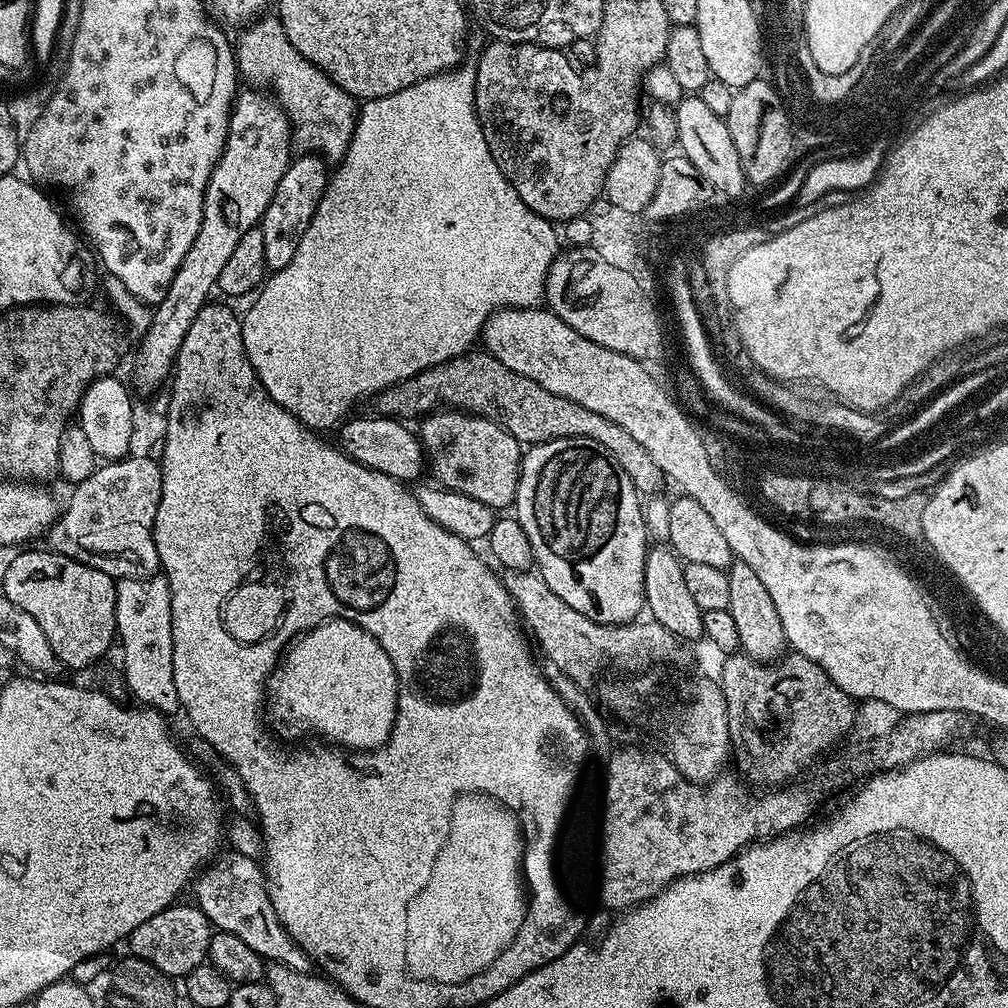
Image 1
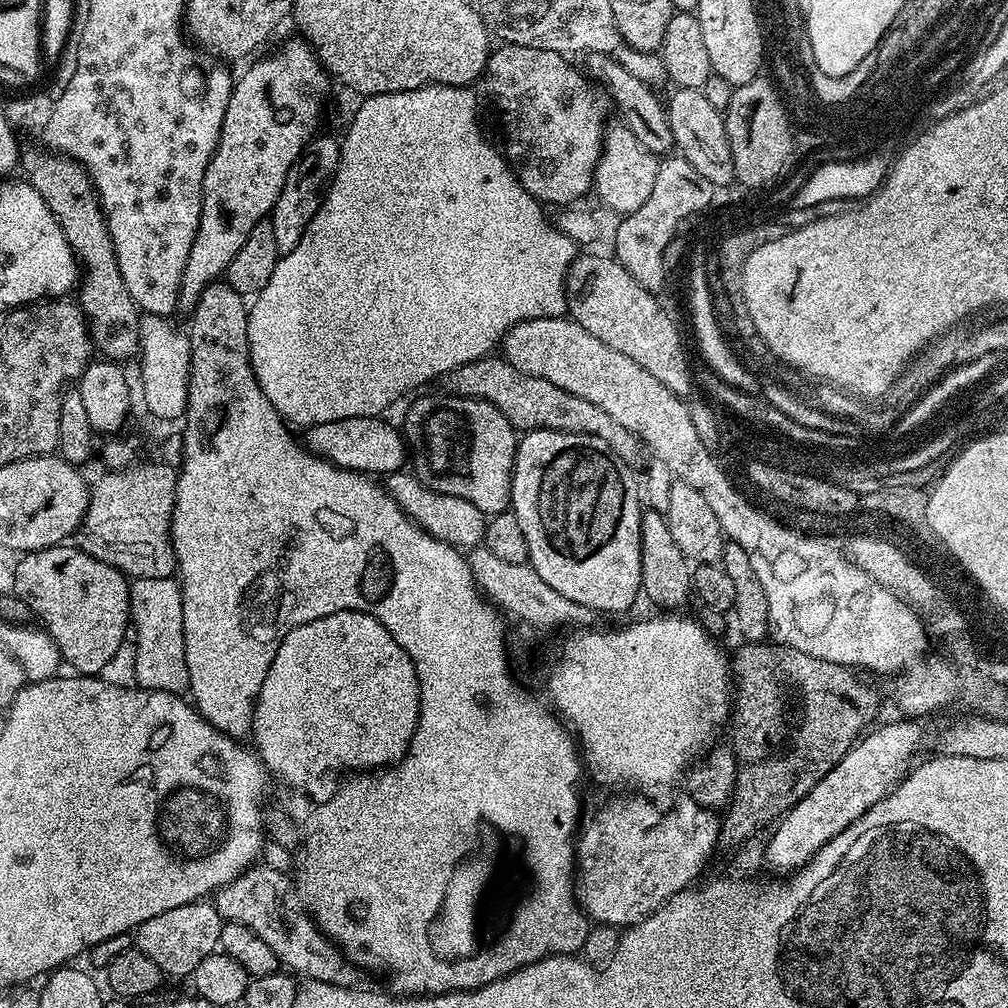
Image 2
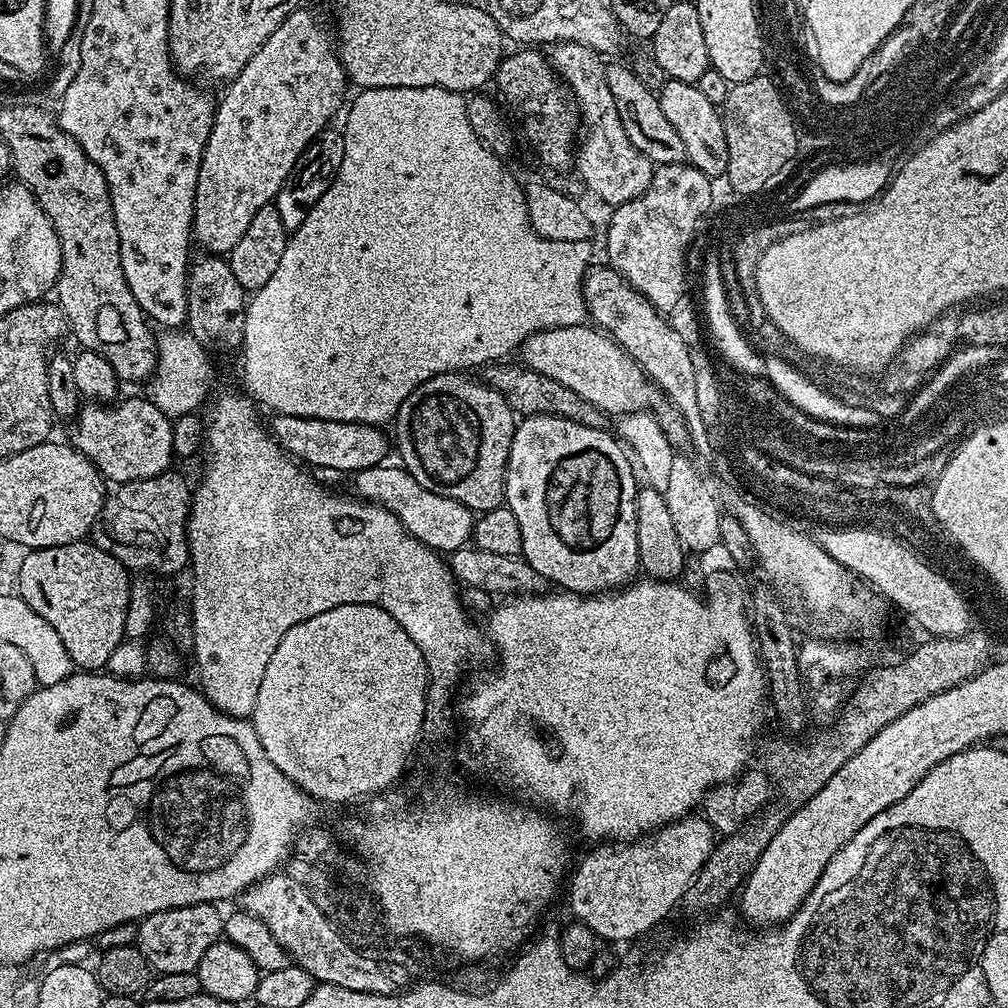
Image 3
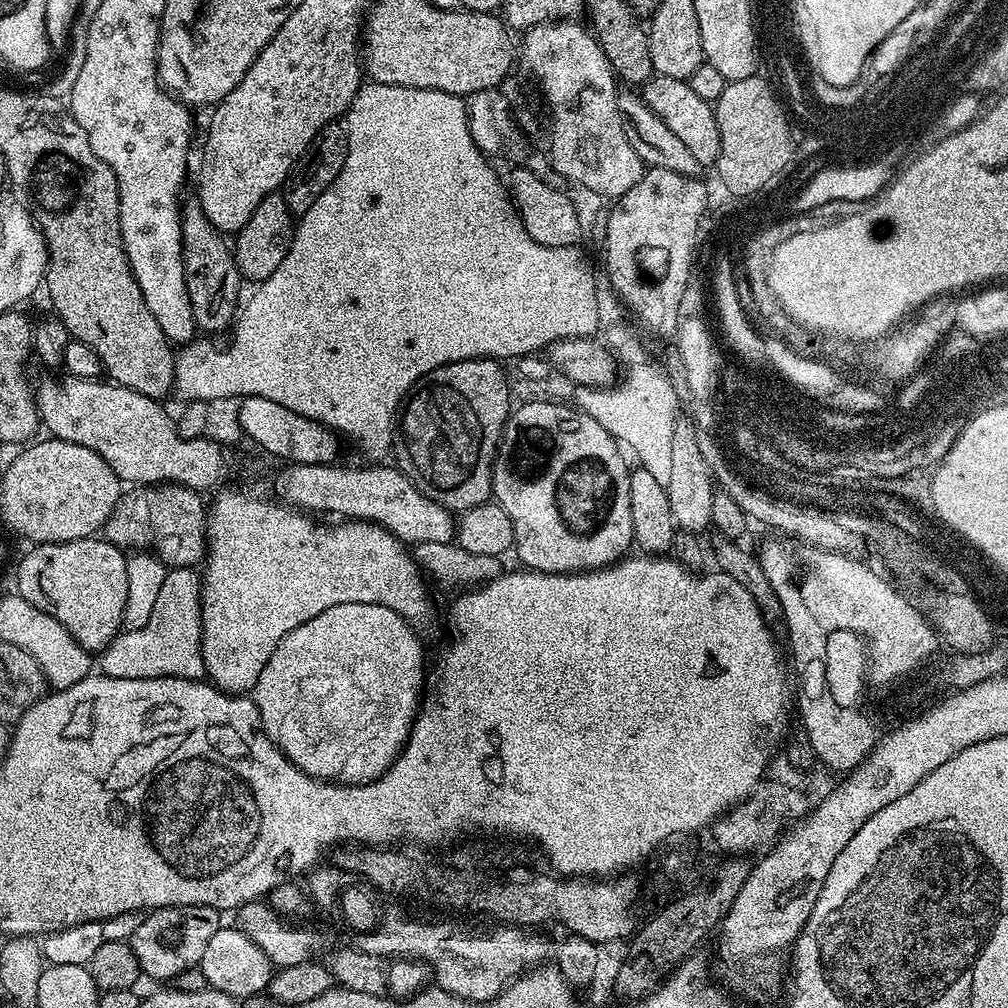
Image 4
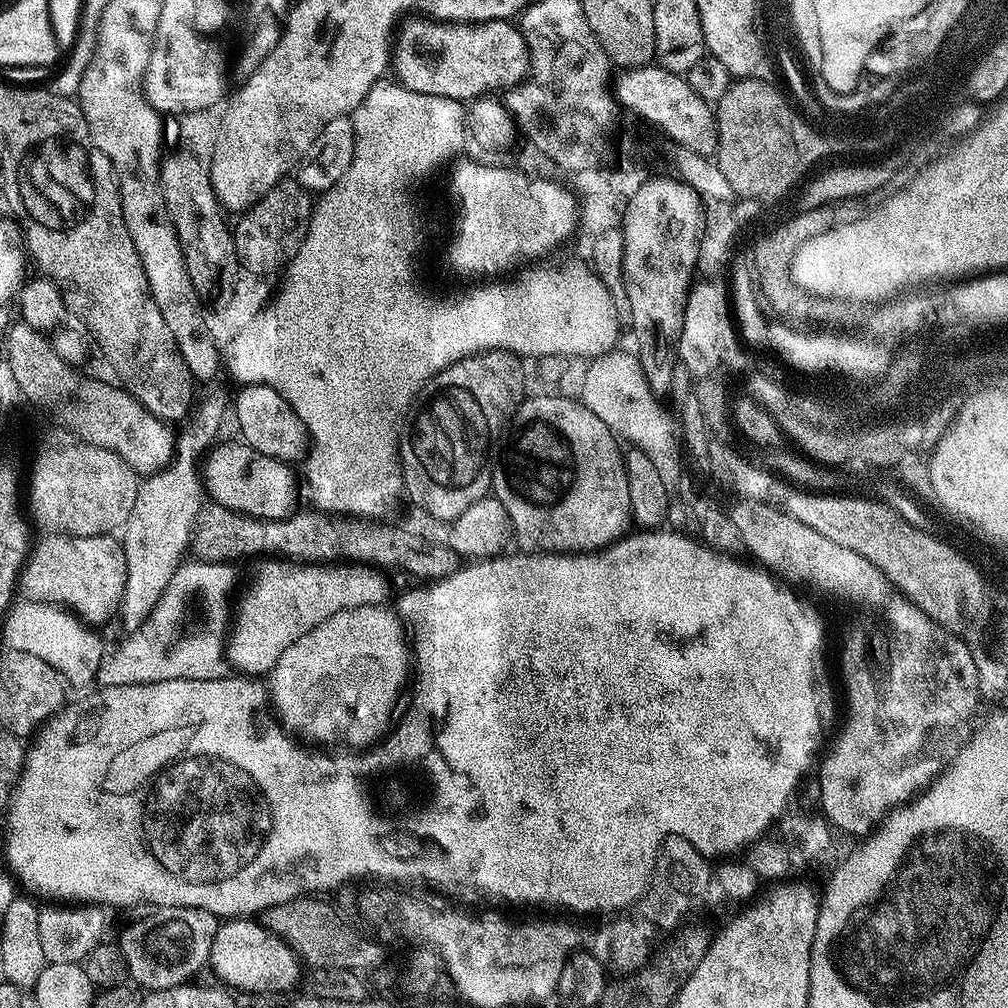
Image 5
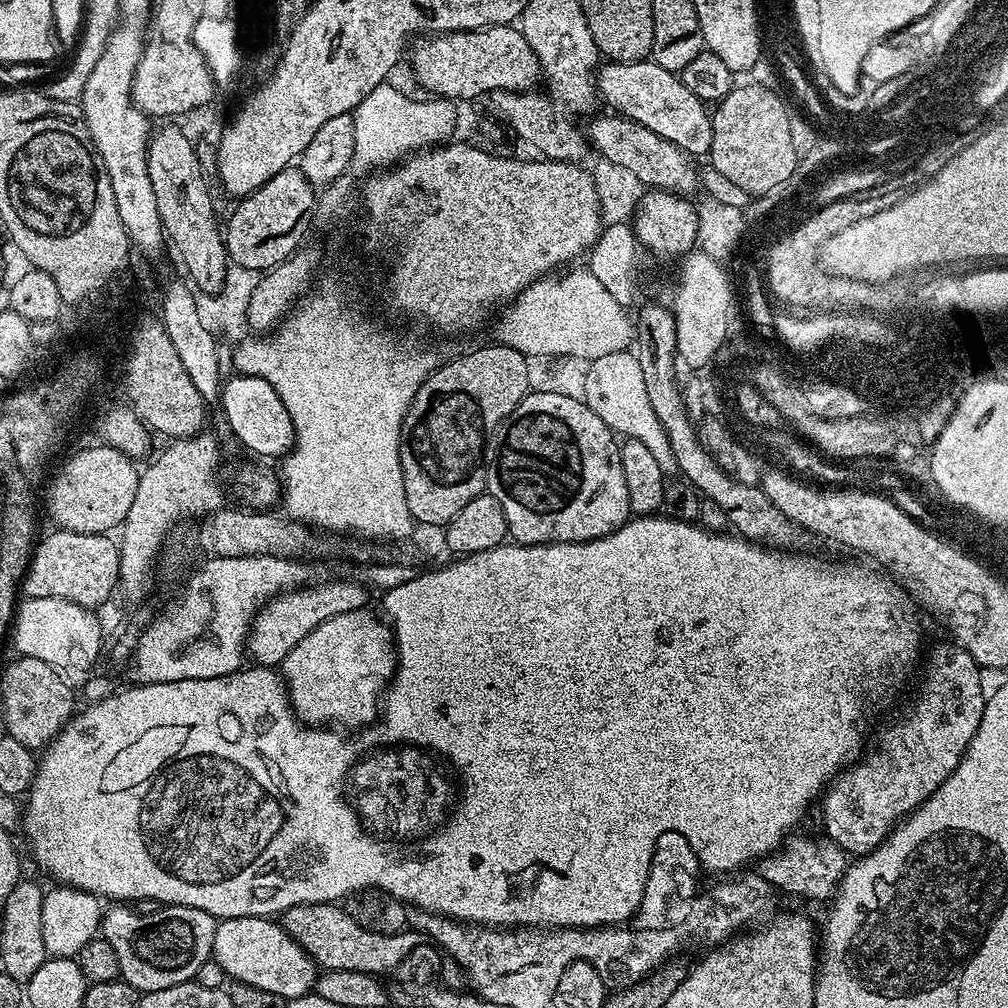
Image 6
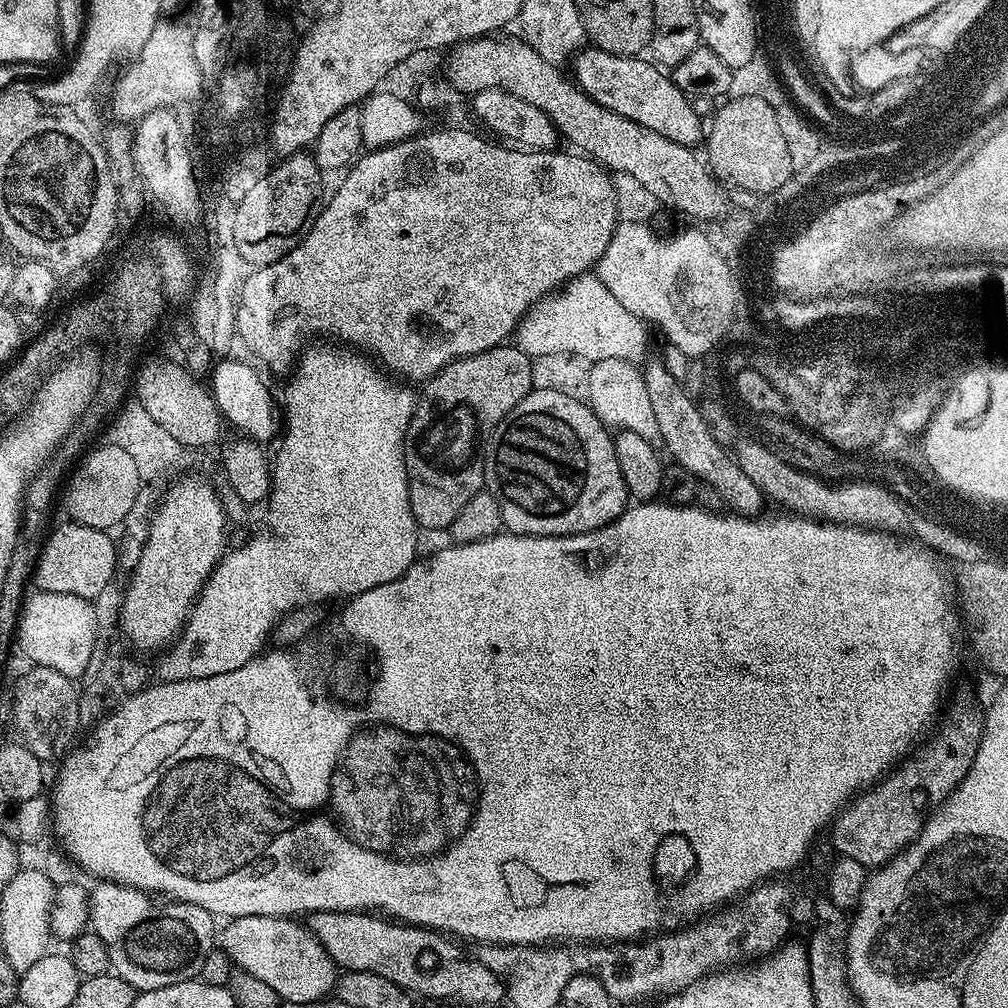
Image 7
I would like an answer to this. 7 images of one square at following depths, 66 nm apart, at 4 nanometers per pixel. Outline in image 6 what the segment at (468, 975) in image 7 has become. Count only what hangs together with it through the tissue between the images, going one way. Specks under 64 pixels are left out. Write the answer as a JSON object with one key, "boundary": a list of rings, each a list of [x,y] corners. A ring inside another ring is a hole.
{"boundary":[[[332,902],[295,904],[293,908],[287,908],[282,914],[282,927],[324,970],[341,968],[351,972],[381,974],[380,972],[390,971],[389,973],[391,973],[393,970],[399,969],[403,965],[400,963],[404,959],[407,961],[417,947],[417,945],[415,946],[416,936],[411,930],[395,934],[373,932],[371,928],[365,928],[363,924],[357,922],[351,911],[344,909],[343,912],[340,906]]]}

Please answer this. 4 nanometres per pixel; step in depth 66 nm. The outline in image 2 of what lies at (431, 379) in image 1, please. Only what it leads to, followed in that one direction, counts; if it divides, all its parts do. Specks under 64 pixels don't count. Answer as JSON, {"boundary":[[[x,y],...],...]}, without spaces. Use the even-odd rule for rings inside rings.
{"boundary":[[[489,354],[474,362],[466,362],[466,366],[458,366],[448,373],[446,383],[457,396],[478,398],[498,406],[512,427],[521,433],[532,432],[536,428],[549,428],[574,434],[590,434],[594,438],[602,438],[602,442],[606,442],[606,446],[610,446],[610,450],[614,450],[614,454],[618,454],[618,458],[622,458],[622,462],[629,466],[636,466],[640,460],[640,437],[626,430],[622,422],[606,414],[602,406],[594,406],[594,402],[586,402],[586,398],[578,398],[578,394],[570,394],[570,390],[562,390],[562,386],[546,382],[546,378],[526,374],[499,355]]]}

